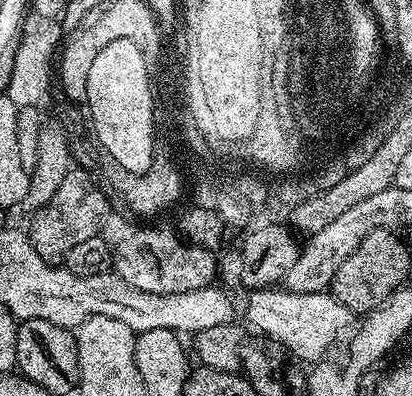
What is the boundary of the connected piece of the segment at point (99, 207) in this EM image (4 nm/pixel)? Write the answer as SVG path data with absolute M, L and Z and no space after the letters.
M74 167L63 179L63 189L51 197L51 203L32 214L33 222L27 226L27 232L35 251L39 251L42 259L50 263L64 262L71 247L76 247L83 243L83 239L91 239L102 232L101 228L109 221L109 205L105 202L106 190L101 187L97 187L94 193L84 193L81 190L94 188L94 185L93 176L88 171Z

